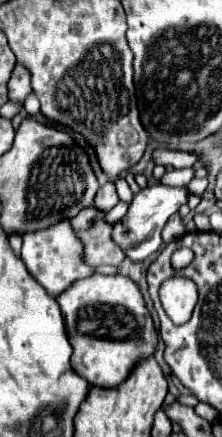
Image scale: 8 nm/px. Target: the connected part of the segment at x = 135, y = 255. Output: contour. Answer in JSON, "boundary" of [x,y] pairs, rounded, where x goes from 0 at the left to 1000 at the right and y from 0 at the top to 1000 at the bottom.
{"boundary":[[[689,423],[662,432],[635,432],[590,469],[581,483],[563,487],[563,497],[545,501],[545,510],[527,506],[509,519],[509,551],[527,551],[527,561],[545,565],[545,574],[563,579],[563,588],[581,588],[590,597],[653,597],[671,584],[707,579],[734,561],[725,547],[725,529],[752,510],[752,501],[806,483],[806,474],[842,465],[842,432],[824,428],[743,428],[743,423]]]}

